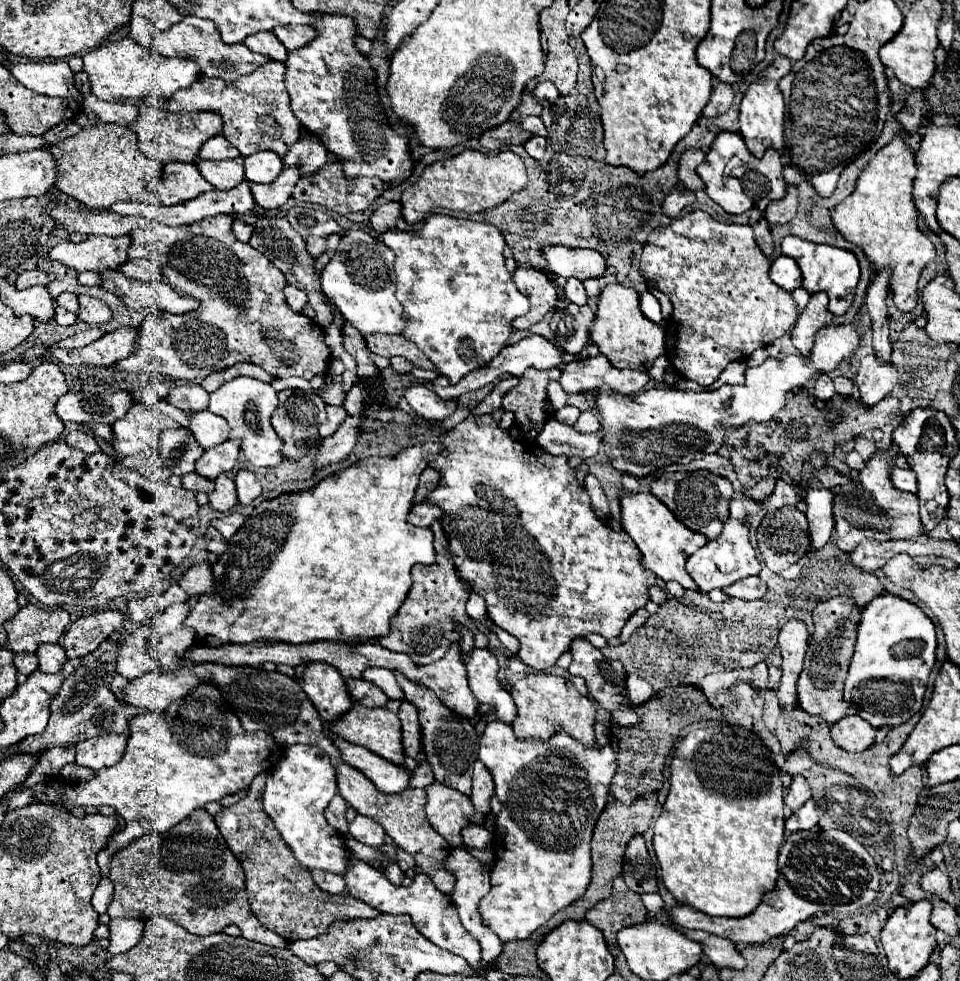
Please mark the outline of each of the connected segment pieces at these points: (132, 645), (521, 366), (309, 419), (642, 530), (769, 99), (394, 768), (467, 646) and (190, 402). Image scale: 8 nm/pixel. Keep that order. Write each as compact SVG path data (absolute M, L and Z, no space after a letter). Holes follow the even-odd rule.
M141 627L123 641L123 647L119 651L119 675L125 679L135 679L157 669L157 662L149 658L147 651L149 635L151 629Z
M529 335L525 339L521 339L519 343L515 345L507 345L499 355L495 355L495 359L491 359L491 363L487 363L487 367L483 367L483 371L471 371L471 375L465 375L457 385L451 385L447 377L437 377L433 381L433 389L439 397L443 399L455 399L459 397L461 393L467 393L467 391L475 391L487 383L493 383L497 381L497 377L501 377L503 373L509 373L509 375L523 375L525 369L529 367L535 367L535 369L541 369L541 371L547 371L547 369L553 369L553 367L559 367L561 363L565 361L565 351L559 351L559 347L551 341L547 341L545 337L541 335Z
M285 389L279 393L279 407L275 409L271 423L273 429L277 431L277 435L285 441L283 445L283 455L289 461L299 461L305 455L311 453L311 449L319 443L319 425L325 419L325 401L317 395L317 393L305 393L305 391L297 391L297 389ZM299 441L305 441L307 445L301 447L297 445Z
M627 493L621 497L621 511L623 511L623 527L629 537L637 543L643 555L643 567L653 571L663 581L677 581L685 589L695 589L695 581L685 571L685 561L693 551L707 543L705 535L691 531L685 527L669 509L651 493Z
M777 57L765 71L761 71L759 77L765 77L763 83L755 81L751 89L747 89L743 101L741 101L741 129L739 133L743 135L749 151L755 157L761 157L765 153L765 149L775 147L775 149L783 149L783 121L785 121L785 101L783 101L783 93L777 87L777 81L787 75L791 71L791 59L787 57Z
M329 733L329 737L339 747L343 761L349 763L351 767L359 769L361 773L365 773L375 783L375 787L379 787L383 793L403 793L409 789L411 775L413 775L409 769L395 765L379 755L373 755L359 745L351 745L331 733Z
M457 627L457 631L461 633L461 653L467 655L467 651L475 649L475 645L473 645L473 633L467 627Z
M187 383L187 385L181 385L181 387L175 387L167 401L175 407L179 407L181 411L201 411L201 409L207 409L207 403L209 403L209 393L201 387L201 385L195 385L195 383Z

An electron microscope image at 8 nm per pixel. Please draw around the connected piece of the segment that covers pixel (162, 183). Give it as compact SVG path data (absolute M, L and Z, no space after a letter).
M171 161L163 167L163 175L147 187L163 205L179 205L201 193L211 191L211 183L203 179L195 163Z

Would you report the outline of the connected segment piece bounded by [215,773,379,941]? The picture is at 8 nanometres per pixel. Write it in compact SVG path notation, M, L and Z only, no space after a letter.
M259 773L253 779L245 799L241 799L235 805L223 807L223 811L215 815L215 823L221 835L225 837L227 845L239 857L245 869L249 903L261 925L283 935L287 941L293 941L293 939L319 937L327 933L329 925L335 921L377 917L379 915L377 909L367 907L353 895L329 895L315 885L311 873L293 859L289 847L283 843L275 827L271 825L269 817L263 813L261 807L263 787L265 787L265 773Z

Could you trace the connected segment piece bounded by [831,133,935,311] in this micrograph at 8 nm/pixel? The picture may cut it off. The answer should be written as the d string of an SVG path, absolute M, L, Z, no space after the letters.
M895 133L891 143L879 149L859 173L855 191L831 211L837 231L847 241L861 247L875 269L885 265L893 269L893 303L901 311L913 311L917 307L917 281L927 263L935 259L933 243L917 225L919 211L913 199L915 171L915 155L911 147L905 143L901 133Z

